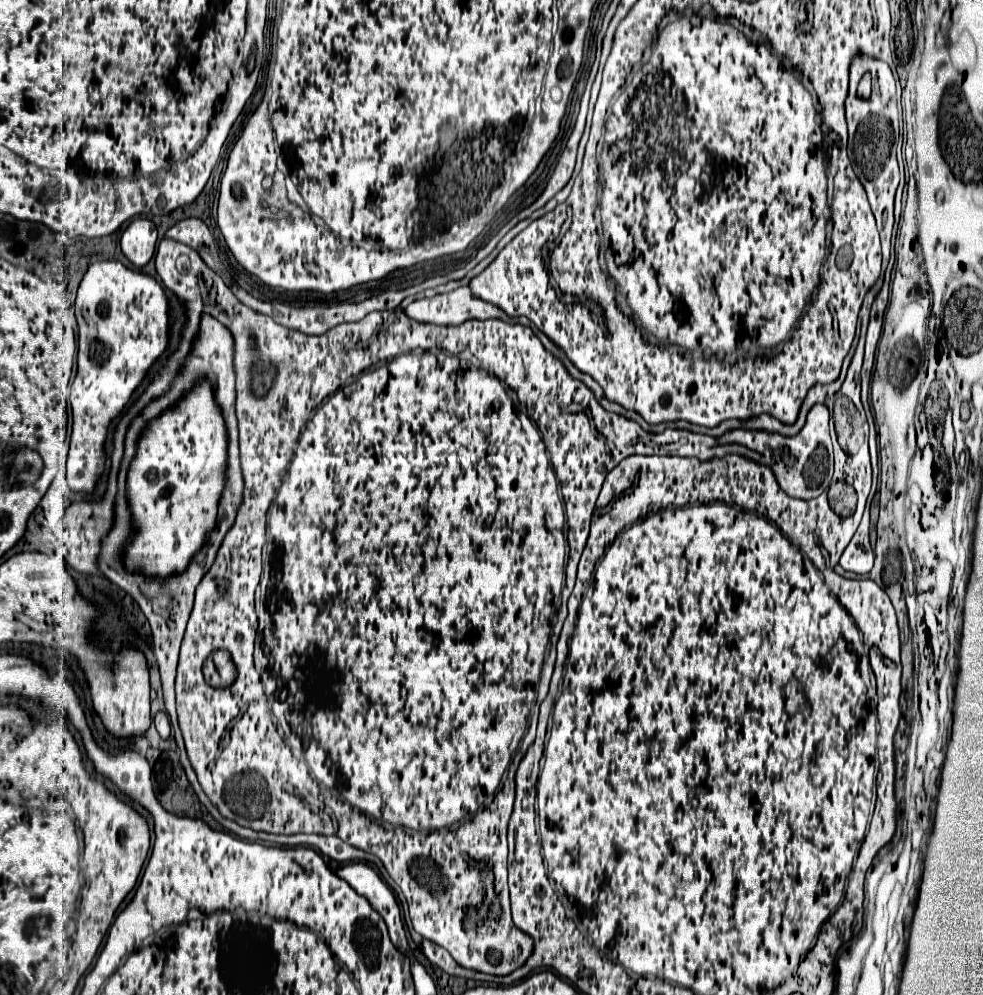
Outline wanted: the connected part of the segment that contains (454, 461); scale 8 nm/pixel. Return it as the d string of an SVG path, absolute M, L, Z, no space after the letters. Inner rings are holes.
M164 237L162 241L160 241L160 245L158 245L158 253L156 253L156 271L158 271L158 275L160 275L160 279L162 279L162 285L166 287L166 289L170 289L172 293L176 293L180 299L184 299L186 301L186 317L188 317L188 321L186 321L186 327L184 327L184 333L182 333L182 341L180 343L188 343L188 347L186 347L186 355L190 353L190 347L192 347L192 343L194 343L194 339L196 339L196 335L198 335L198 325L200 325L200 315L210 315L210 317L216 317L220 323L224 323L228 329L230 329L230 333L232 333L232 337L234 337L234 371L236 371L236 417L238 417L238 431L240 431L240 467L242 467L242 477L244 477L244 491L242 491L242 505L240 505L240 509L238 509L238 515L236 515L236 521L234 521L234 525L230 527L230 531L226 533L226 537L224 537L224 541L222 541L222 545L220 545L220 549L218 549L218 553L216 553L216 559L214 559L214 565L206 571L206 577L202 577L202 581L200 581L200 585L196 587L196 603L194 603L194 609L192 609L192 615L190 615L190 621L188 621L188 627L186 627L186 635L184 635L184 641L182 641L182 651L180 651L180 663L178 663L178 677L176 677L176 709L178 709L178 723L180 723L180 729L182 729L182 735L184 735L184 743L186 743L186 751L188 751L188 757L190 757L190 763L192 763L192 767L194 767L194 771L196 771L196 775L198 775L198 781L200 781L200 785L202 785L202 789L206 791L206 795L212 799L212 803L220 809L220 813L224 815L224 817L228 817L228 819L232 819L232 821L236 821L238 825L248 825L248 827L252 827L254 831L266 831L266 833L276 833L276 835L296 835L296 833L320 833L320 835L338 835L342 841L346 841L346 843L350 843L350 845L354 845L354 847L360 847L362 851L366 851L366 853L374 853L382 863L384 863L384 867L386 867L386 871L390 873L390 877L398 883L398 887L402 889L402 893L406 895L406 899L408 899L408 905L410 905L410 919L412 919L412 925L414 925L414 929L416 929L416 933L420 933L422 937L426 937L426 939L430 939L430 941L434 941L434 943L438 943L440 947L444 947L452 957L454 957L454 961L458 963L458 965L462 965L462 967L466 967L466 969L474 969L474 971L480 971L480 973L490 973L490 975L510 975L512 971L516 971L518 967L522 967L526 961L528 961L528 957L532 955L532 951L534 951L534 939L532 937L528 937L526 933L522 933L520 929L516 929L516 925L512 923L512 916L511 916L511 906L510 906L510 894L509 894L509 887L508 887L508 841L507 841L507 828L508 828L508 819L510 819L510 813L513 811L513 805L515 800L515 775L516 771L518 769L518 766L520 764L520 761L524 757L526 751L528 750L528 747L534 742L535 736L536 736L536 730L537 730L537 724L538 724L538 711L539 711L539 705L542 703L542 701L547 696L549 685L551 681L551 677L554 671L554 665L556 661L556 644L551 644L550 642L550 650L548 653L548 657L546 658L544 662L544 655L546 655L546 649L548 649L548 641L558 641L563 623L567 617L568 609L567 609L567 602L568 602L568 595L570 595L570 591L572 591L572 587L574 587L574 579L576 579L576 567L578 567L578 561L580 561L580 555L582 555L582 549L584 549L584 545L586 545L586 539L588 539L588 529L590 529L590 517L592 517L592 511L594 511L594 503L596 503L596 499L598 499L598 493L600 493L602 489L603 482L606 478L606 473L608 471L612 471L622 459L626 459L628 455L680 455L680 457L698 457L698 459L702 459L702 461L706 461L706 459L712 459L712 457L724 457L726 453L740 453L740 455L744 455L744 457L750 457L750 459L754 459L754 461L760 461L760 463L764 463L764 465L768 465L772 471L774 471L774 475L776 475L776 479L778 479L778 483L780 483L780 487L790 495L790 497L798 497L798 499L814 499L814 497L818 497L822 491L826 491L828 489L828 485L830 485L832 481L832 474L834 471L834 457L833 457L833 450L832 450L832 441L830 437L830 427L829 427L829 421L830 421L830 412L828 410L828 407L826 405L814 405L812 409L810 409L810 413L808 413L808 417L806 417L806 423L804 423L804 427L800 429L800 433L798 435L794 435L794 437L784 437L784 435L778 435L778 433L766 433L766 431L750 431L750 429L734 429L734 431L726 431L722 437L718 437L718 439L714 439L714 437L710 437L710 435L698 435L698 433L690 433L690 431L684 431L684 429L664 429L662 433L646 433L636 421L630 421L630 419L626 419L626 417L623 417L621 415L618 415L616 413L611 413L606 411L598 402L596 397L594 397L594 393L582 383L582 381L578 381L578 379L574 379L570 373L568 373L568 369L562 365L562 361L560 359L556 359L550 351L546 351L544 349L544 345L540 343L540 339L534 335L534 331L530 329L530 327L522 327L522 325L500 325L500 323L504 323L504 321L500 321L500 319L486 319L486 321L474 321L474 325L476 325L476 331L480 331L480 327L482 327L482 333L490 327L490 331L486 331L484 333L484 337L482 337L482 333L474 333L474 339L476 341L470 341L468 345L474 345L474 349L482 349L482 357L486 357L486 361L494 361L494 369L490 369L490 373L486 373L486 369L480 369L478 365L476 365L476 361L472 361L472 359L468 359L468 361L460 361L460 353L450 353L450 349L454 349L454 345L450 345L450 341L444 341L442 343L442 347L438 345L438 347L430 347L430 345L424 345L424 347L428 347L428 349L424 349L422 347L422 341L426 339L426 335L428 335L428 339L436 339L436 335L438 335L438 327L434 329L434 335L432 335L432 327L434 325L430 325L430 327L426 327L426 325L422 325L422 323L416 323L416 321L410 321L410 319L406 319L404 317L404 311L402 313L396 313L396 311L380 311L380 313L370 313L370 315L366 315L362 321L358 321L358 323L342 323L342 325L336 325L334 329L330 329L328 333L324 333L324 335L306 335L306 333L300 333L300 331L294 331L294 329L288 329L288 327L284 327L284 325L278 325L272 317L268 317L268 315L260 315L260 313L256 313L254 309L250 309L250 307L246 307L246 305L242 305L236 297L234 297L234 293L228 289L228 285L222 281L222 277L218 275L218 273L214 273L204 261L202 261L202 257L194 251L194 249L190 249L188 245L182 245L182 243L178 243L178 241L174 241L174 239L168 239L168 237ZM494 327L502 327L504 331L506 331L506 345L502 345L502 341L504 339L500 339L500 341L496 341L496 337L492 335L492 329ZM410 335L418 335L414 341L410 339L408 343L406 343L406 339L410 337ZM260 367L272 367L276 373L278 373L278 377L276 377L276 381L274 381L274 385L272 385L272 389L270 389L270 393L264 397L264 399L256 399L252 393L250 393L250 375L252 375L252 371L258 371ZM506 387L510 387L512 391L516 391L516 395L518 395L518 403L526 409L526 411L520 411L520 409L516 409L514 407L514 403L512 403L512 399L510 399L510 395L508 395L508 391L506 391ZM580 407L587 407L590 409L590 411L582 411ZM748 433L756 433L756 439L760 441L760 443L764 443L762 445L762 451L752 451L752 449L748 449L746 445L740 445L740 443L724 443L724 439L736 439L736 437L744 437L744 435L748 435ZM564 521L568 523L568 547L570 547L570 555L568 555L568 563L566 563L566 539L564 539ZM265 561L270 565L270 577L264 577L264 581L260 583L260 593L258 593L258 609L270 609L272 613L266 613L266 615L262 615L264 619L260 619L260 615L258 615L258 619L256 619L256 611L254 611L254 591L256 591L256 587L258 587L258 577L261 577L262 571L265 567ZM552 615L556 616L556 621L552 625L552 634L550 637L550 617ZM256 629L260 631L260 629L280 629L280 631L284 631L284 641L280 639L280 647L276 645L276 641L270 637L268 639L268 643L262 639L262 637L258 637L258 641L256 641L256 655L262 655L262 663L258 663L258 669L254 667L254 637L256 637ZM216 649L224 649L224 651L228 651L230 653L230 657L232 657L232 661L234 661L234 665L236 665L236 679L234 679L234 683L230 685L230 687L224 687L222 691L220 689L216 689L216 687L210 687L206 681L204 681L204 675L202 675L202 665L204 665L204 661L208 659L208 655L210 653L214 653ZM258 685L262 685L262 689L266 691L266 693L262 693L262 697L258 697L258 701L254 701L254 697L250 697L250 693L254 693L254 689L258 689ZM506 769L509 770L507 773L506 781L503 785L503 788L501 788L497 793L496 789L498 789L498 785L502 783L502 777L504 777L504 773L506 773ZM466 857L468 859L472 859L474 863L480 863L482 867L490 867L492 871L494 871L494 875L496 875L496 881L494 881L494 889L496 889L496 893L500 895L500 913L492 913L492 911L488 911L486 913L486 917L482 919L482 921L478 921L474 927L466 927L464 925L464 913L466 913L466 901L464 901L464 885L484 885L484 877L482 877L482 873L476 869L476 867L472 867L468 861L466 861Z

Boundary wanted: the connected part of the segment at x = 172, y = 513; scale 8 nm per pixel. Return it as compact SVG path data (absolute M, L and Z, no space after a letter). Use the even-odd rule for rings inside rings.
M200 383L194 391L180 401L178 407L168 409L154 419L138 441L138 455L134 457L128 473L128 499L134 515L138 535L126 545L126 567L146 575L158 573L160 577L182 573L192 555L204 545L208 533L216 525L216 507L224 487L226 471L226 427L218 405L214 403L208 383Z

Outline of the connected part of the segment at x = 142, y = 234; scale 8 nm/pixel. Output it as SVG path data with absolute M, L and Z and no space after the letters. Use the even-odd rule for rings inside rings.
M146 217L134 219L122 233L120 245L122 245L122 253L134 265L144 267L152 259L156 249L156 225Z

